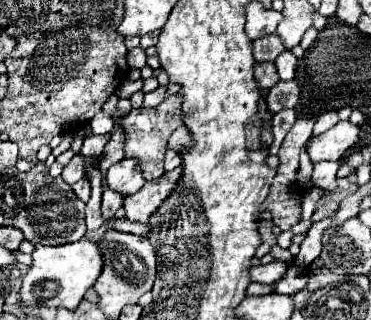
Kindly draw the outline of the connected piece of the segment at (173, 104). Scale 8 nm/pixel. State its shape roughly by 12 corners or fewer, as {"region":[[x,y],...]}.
{"region":[[182,97],[122,117],[124,153],[146,181],[164,173]]}

